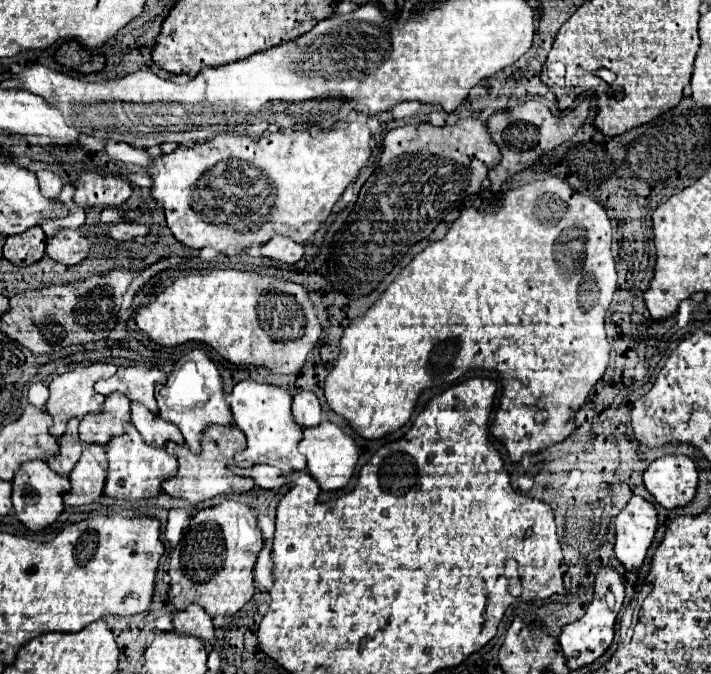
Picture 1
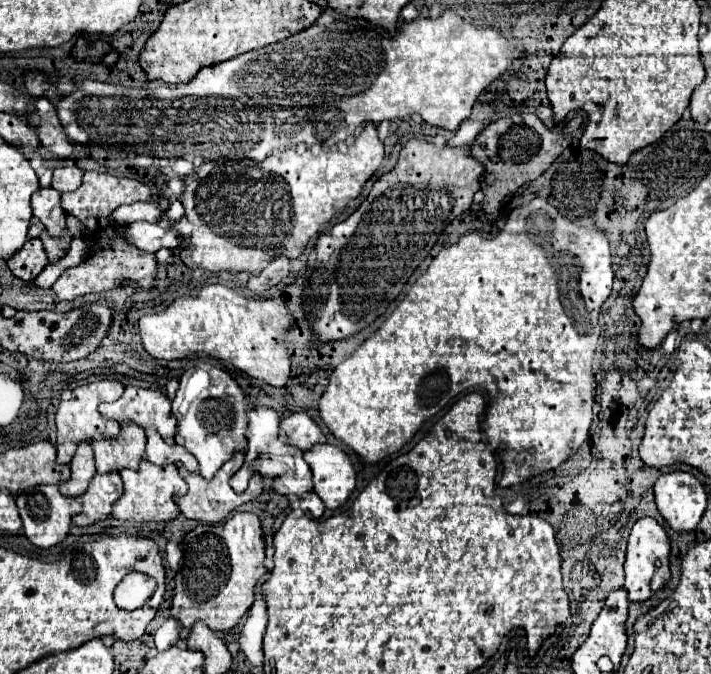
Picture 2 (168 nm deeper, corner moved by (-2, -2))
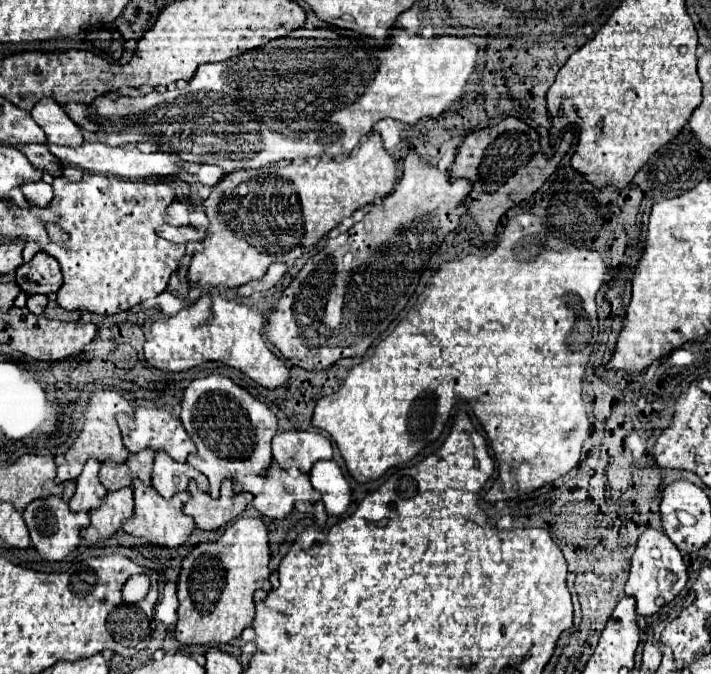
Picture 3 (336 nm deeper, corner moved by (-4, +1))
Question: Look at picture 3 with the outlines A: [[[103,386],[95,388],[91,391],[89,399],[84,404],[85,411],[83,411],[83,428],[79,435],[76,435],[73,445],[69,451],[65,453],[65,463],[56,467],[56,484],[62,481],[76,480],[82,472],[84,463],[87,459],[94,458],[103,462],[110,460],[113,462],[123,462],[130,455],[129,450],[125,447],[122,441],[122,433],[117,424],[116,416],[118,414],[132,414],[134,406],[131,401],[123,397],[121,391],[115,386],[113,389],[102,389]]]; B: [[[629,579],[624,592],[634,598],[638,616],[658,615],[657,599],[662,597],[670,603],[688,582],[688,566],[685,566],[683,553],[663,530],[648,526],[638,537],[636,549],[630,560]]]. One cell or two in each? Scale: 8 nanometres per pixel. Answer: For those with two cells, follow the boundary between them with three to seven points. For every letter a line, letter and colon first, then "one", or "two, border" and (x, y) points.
A: one
B: one

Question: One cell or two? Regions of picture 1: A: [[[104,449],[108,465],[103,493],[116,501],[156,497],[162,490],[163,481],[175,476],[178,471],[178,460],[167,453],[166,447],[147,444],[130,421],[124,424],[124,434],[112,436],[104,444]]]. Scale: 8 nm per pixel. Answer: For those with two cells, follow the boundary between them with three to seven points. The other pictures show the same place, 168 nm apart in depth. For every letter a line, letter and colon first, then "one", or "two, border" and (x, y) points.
A: one

